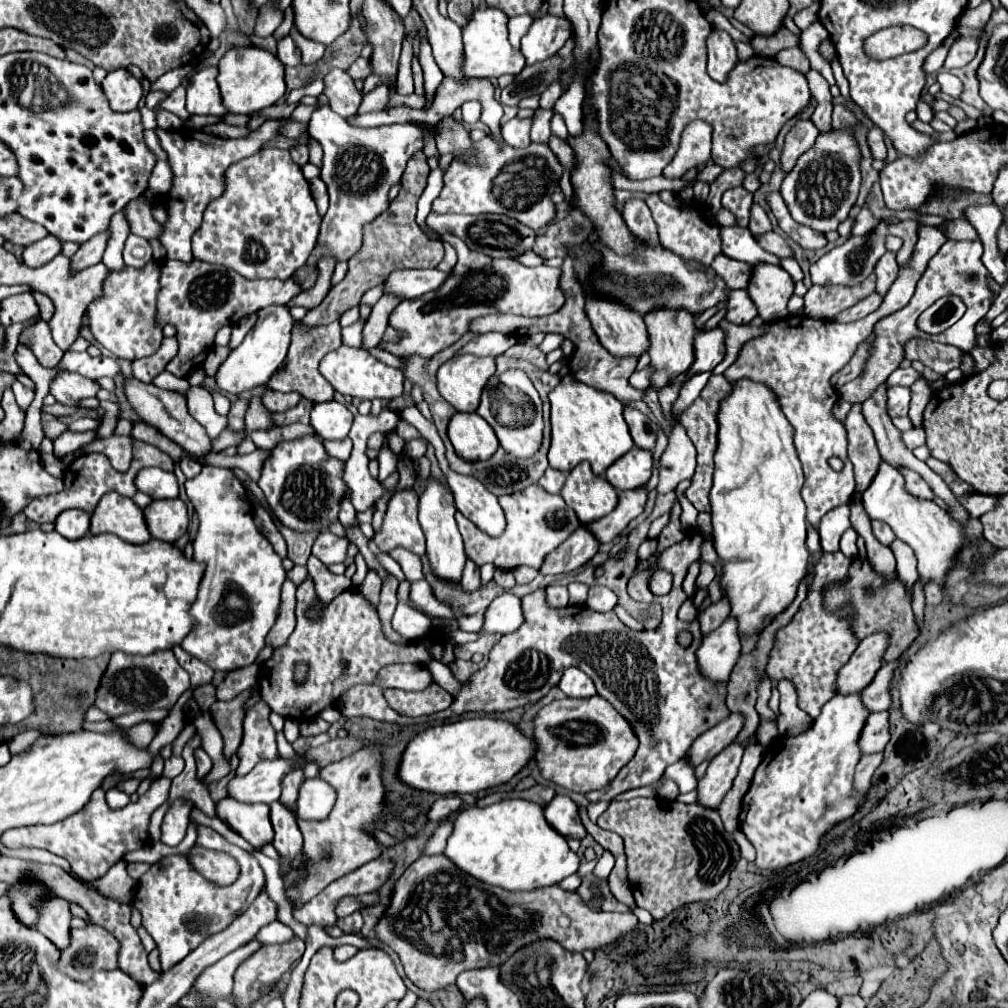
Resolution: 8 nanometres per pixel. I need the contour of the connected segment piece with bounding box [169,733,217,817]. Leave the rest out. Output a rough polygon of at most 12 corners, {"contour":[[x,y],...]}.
{"contour":[[199,735],[185,745],[185,769],[173,779],[169,803],[187,797],[209,817],[215,803],[207,787],[197,781],[193,751],[201,745]]}

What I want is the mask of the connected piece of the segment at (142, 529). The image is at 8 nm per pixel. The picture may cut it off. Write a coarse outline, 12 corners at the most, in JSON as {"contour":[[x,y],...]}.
{"contour":[[115,491],[101,497],[91,533],[151,541],[143,509]]}

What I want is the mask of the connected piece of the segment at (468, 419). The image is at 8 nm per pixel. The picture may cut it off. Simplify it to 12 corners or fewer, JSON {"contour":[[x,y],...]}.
{"contour":[[455,413],[449,439],[465,461],[487,461],[499,449],[477,413]]}

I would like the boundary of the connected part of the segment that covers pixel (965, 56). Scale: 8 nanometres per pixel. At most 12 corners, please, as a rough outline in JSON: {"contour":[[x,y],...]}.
{"contour":[[959,37],[945,59],[945,69],[967,65],[979,43],[981,37]]}

